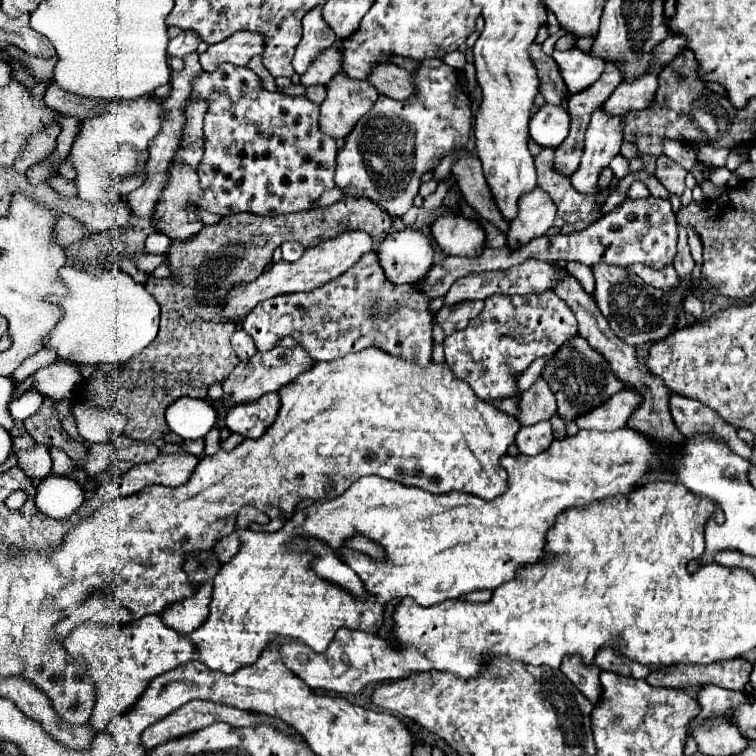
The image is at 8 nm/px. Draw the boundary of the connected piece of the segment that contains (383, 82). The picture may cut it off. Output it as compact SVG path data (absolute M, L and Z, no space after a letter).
M394 64L376 66L374 74L370 76L370 84L374 84L380 94L386 94L394 100L408 100L416 94L414 76Z

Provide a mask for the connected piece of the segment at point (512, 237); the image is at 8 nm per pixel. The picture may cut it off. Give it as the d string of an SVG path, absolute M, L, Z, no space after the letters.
M534 188L530 194L520 198L518 218L508 228L508 248L518 250L526 242L544 236L554 226L556 210L554 202L542 188Z

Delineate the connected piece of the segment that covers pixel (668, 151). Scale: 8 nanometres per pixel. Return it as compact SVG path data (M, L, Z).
M664 142L664 154L668 158L672 158L674 162L678 162L680 166L684 166L686 170L690 170L696 162L696 152L694 148L690 148L684 142Z

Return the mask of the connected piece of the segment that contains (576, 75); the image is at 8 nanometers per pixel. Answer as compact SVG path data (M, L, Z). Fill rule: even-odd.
M570 48L566 52L554 52L552 58L558 64L560 76L568 88L570 94L578 94L582 90L586 90L588 86L592 86L602 70L604 70L604 62L598 62L598 58L578 50L578 48Z

